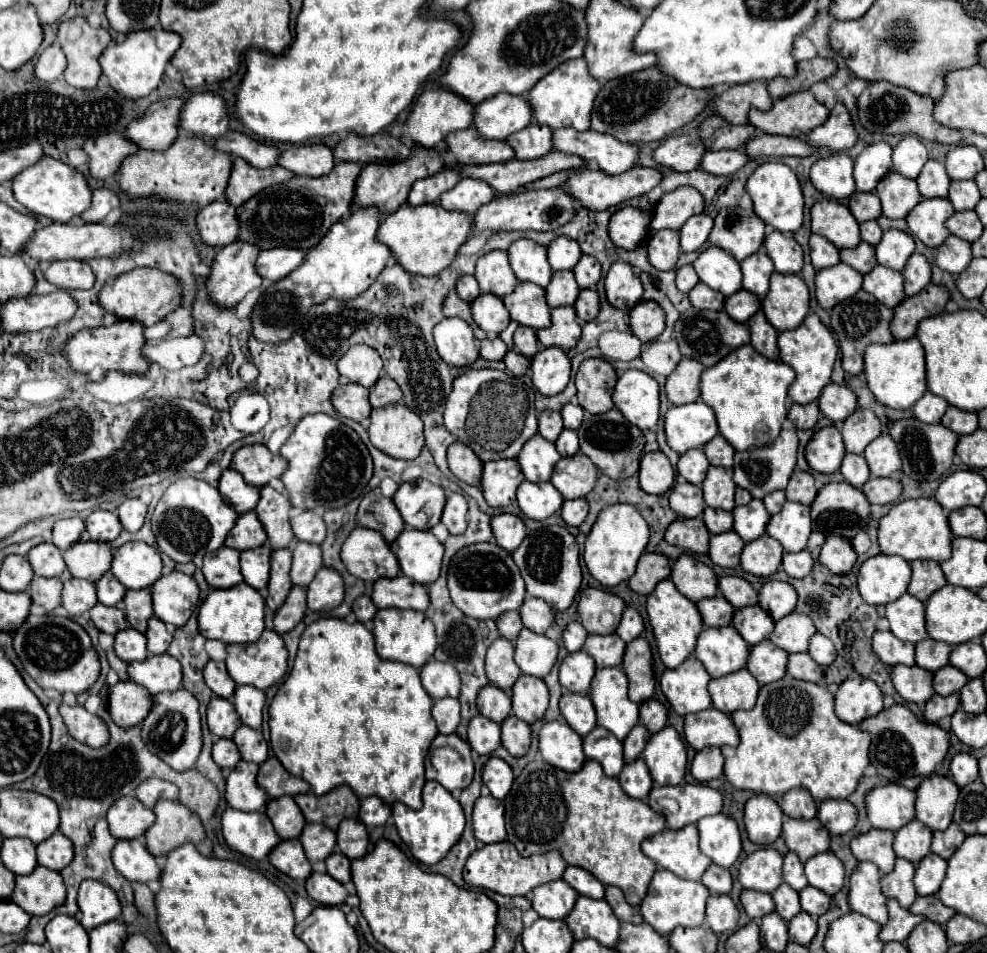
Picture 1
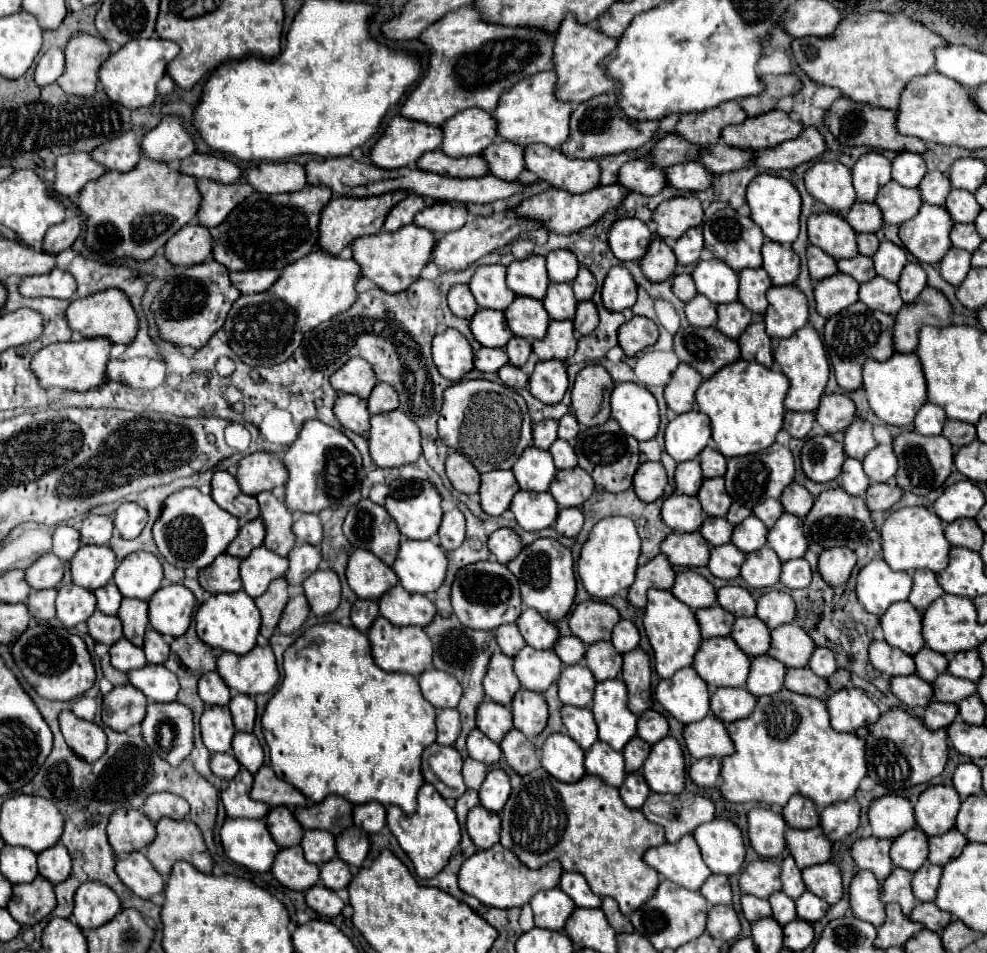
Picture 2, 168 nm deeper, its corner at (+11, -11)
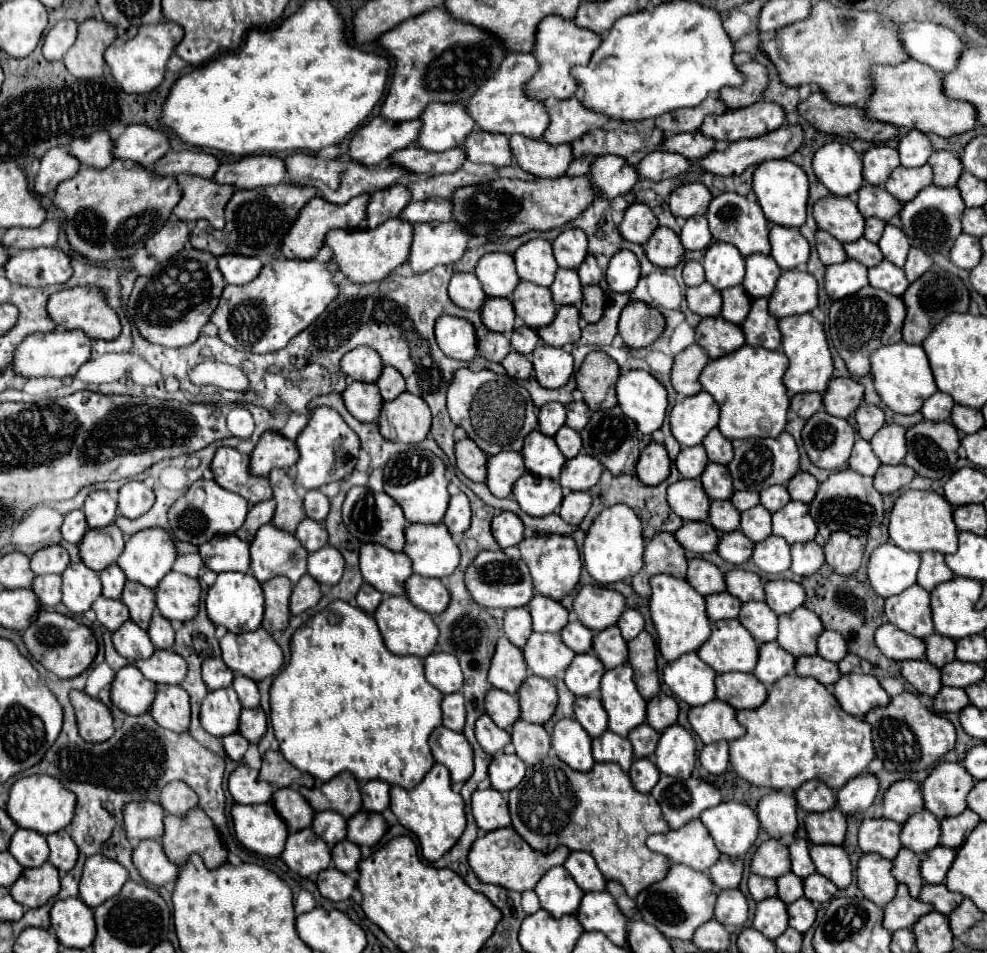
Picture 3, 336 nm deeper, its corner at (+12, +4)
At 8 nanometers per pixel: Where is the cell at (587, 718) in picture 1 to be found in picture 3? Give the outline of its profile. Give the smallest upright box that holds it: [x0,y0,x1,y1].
[575,697,607,737]

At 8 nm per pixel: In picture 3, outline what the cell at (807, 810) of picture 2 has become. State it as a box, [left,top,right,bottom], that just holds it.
[795,781,837,811]

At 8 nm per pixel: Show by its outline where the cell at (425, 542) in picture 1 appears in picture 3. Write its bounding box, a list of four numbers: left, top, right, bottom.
[405,523,459,577]

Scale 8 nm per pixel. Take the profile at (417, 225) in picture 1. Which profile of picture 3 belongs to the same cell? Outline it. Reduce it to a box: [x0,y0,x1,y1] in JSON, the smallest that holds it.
[325,219,411,283]

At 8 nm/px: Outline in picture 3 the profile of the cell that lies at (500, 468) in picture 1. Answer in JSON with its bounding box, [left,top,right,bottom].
[487,451,525,497]

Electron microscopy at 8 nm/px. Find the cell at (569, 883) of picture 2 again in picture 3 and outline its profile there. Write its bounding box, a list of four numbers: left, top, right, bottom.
[565,851,607,891]

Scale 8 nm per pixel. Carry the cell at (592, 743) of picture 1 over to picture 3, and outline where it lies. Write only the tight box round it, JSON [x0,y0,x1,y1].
[593,731,633,771]

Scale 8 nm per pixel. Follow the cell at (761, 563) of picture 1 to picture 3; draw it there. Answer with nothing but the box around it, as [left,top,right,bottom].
[753,535,791,575]

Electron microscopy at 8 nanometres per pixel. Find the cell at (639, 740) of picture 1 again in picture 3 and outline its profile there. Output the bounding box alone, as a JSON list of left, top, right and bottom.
[629,723,659,757]

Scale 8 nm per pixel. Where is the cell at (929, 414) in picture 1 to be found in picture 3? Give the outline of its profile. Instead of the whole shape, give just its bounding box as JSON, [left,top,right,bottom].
[921,391,955,421]

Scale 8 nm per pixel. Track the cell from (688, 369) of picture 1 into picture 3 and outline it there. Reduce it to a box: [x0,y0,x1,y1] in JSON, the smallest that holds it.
[671,345,709,397]

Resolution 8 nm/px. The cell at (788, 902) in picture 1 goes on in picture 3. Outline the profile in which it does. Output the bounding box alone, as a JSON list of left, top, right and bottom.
[777,873,803,905]

